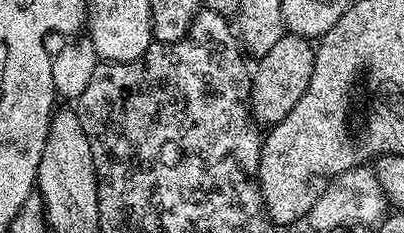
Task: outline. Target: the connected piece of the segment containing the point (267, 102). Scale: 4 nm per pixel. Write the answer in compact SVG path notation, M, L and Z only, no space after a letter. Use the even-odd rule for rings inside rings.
M287 33L265 56L258 58L251 79L251 116L260 126L270 127L281 123L293 107L297 107L297 99L305 95L305 87L309 87L309 79L313 75L315 62L315 45L308 38L299 37L295 33Z

